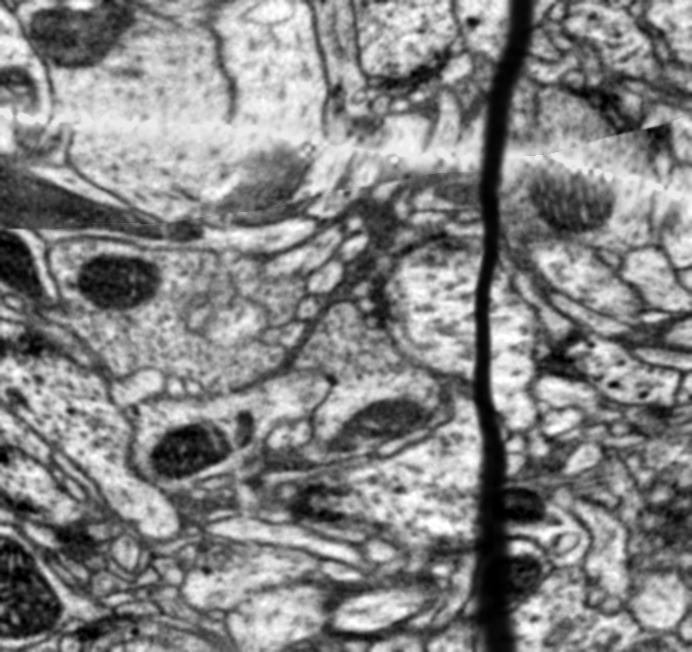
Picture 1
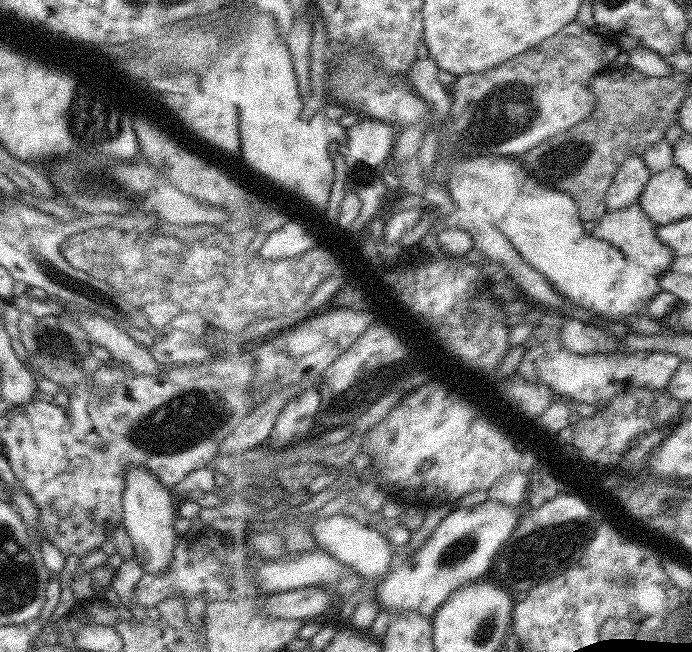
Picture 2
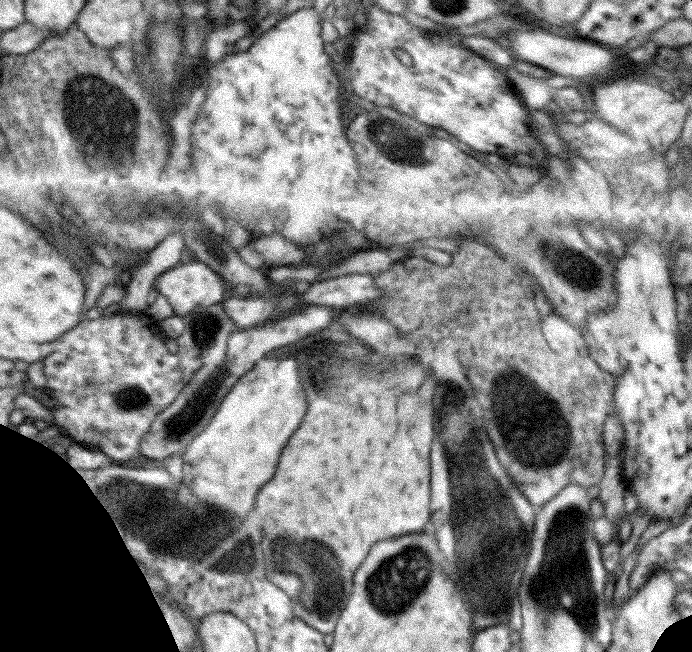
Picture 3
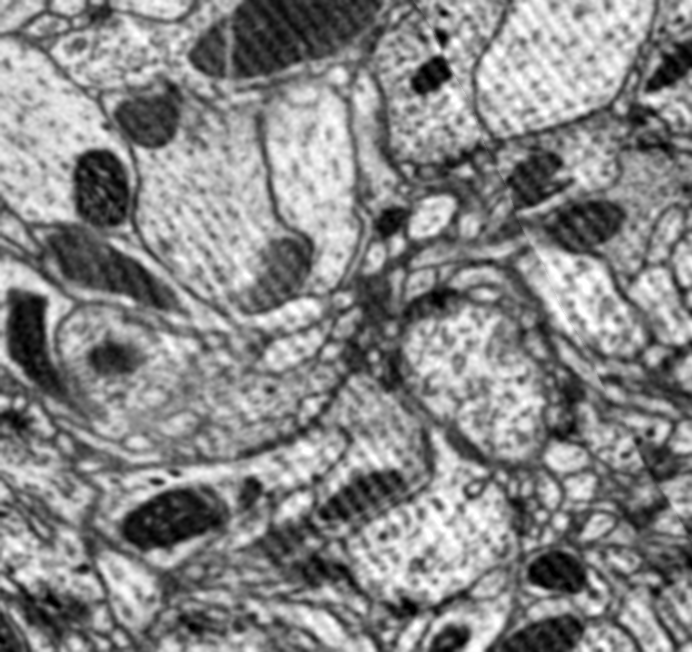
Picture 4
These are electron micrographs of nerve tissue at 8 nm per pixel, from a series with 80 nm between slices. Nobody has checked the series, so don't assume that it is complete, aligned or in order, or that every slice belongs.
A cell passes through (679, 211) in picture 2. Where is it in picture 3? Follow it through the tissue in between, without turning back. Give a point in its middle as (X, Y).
(51, 2)

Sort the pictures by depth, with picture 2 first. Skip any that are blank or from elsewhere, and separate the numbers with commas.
2, 4, 1, 3

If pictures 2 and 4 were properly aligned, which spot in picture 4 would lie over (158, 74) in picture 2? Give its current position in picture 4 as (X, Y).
(235, 135)

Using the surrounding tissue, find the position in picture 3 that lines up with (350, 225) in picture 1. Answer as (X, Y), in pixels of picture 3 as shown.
(305, 289)

